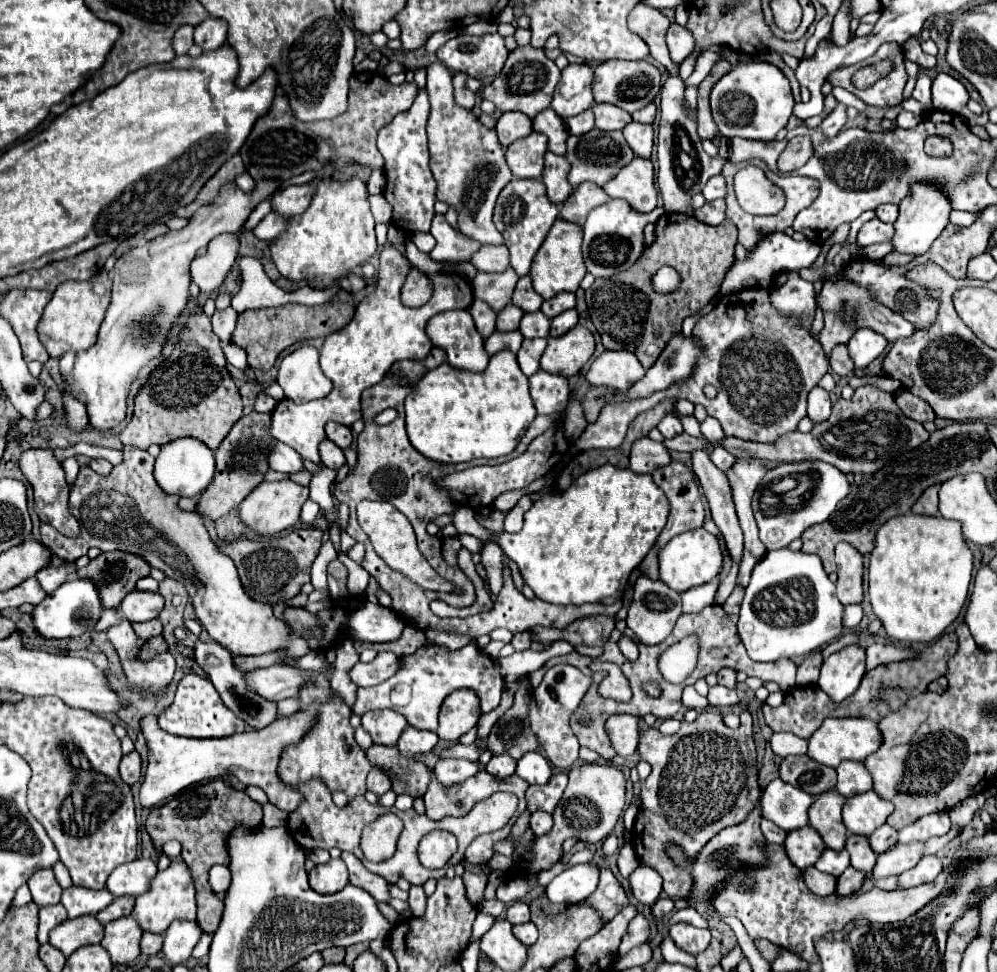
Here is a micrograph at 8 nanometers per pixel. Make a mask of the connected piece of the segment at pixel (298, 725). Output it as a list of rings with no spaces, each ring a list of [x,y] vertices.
[[[314,707],[306,711],[298,711],[284,719],[276,719],[260,731],[248,731],[248,733],[230,735],[222,739],[188,739],[188,737],[170,735],[164,729],[160,729],[156,717],[152,715],[144,717],[140,725],[148,743],[148,767],[140,787],[140,805],[156,807],[164,799],[172,797],[174,793],[178,793],[188,785],[194,785],[198,781],[212,781],[216,777],[232,773],[244,785],[260,787],[268,795],[268,801],[272,805],[290,813],[298,807],[300,797],[296,791],[292,791],[286,783],[278,779],[276,769],[278,769],[282,749],[286,745],[298,743],[300,737],[312,727],[312,723],[314,723]]]

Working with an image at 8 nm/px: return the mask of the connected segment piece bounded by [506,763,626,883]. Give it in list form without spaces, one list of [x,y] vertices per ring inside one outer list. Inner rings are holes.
[[[586,763],[586,765],[572,767],[572,771],[568,773],[568,779],[570,781],[568,781],[568,787],[562,795],[562,801],[554,809],[554,827],[550,829],[550,833],[534,839],[532,857],[528,861],[518,863],[518,865],[514,863],[512,869],[506,871],[508,877],[512,877],[512,879],[518,877],[528,883],[536,883],[540,871],[550,869],[554,863],[558,863],[562,859],[562,843],[568,837],[576,835],[584,843],[598,843],[612,833],[612,829],[624,809],[624,795],[626,795],[624,773],[612,765]],[[516,867],[518,867],[518,871],[516,871]]]

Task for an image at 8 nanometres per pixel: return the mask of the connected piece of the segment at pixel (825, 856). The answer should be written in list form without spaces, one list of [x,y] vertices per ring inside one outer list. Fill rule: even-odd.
[[[826,849],[822,853],[822,857],[816,861],[814,867],[818,867],[820,871],[824,873],[830,873],[834,877],[842,875],[844,869],[850,865],[850,857],[848,857],[848,851],[832,851],[832,849]]]

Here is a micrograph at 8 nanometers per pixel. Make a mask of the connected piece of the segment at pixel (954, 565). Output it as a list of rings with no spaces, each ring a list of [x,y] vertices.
[[[904,513],[892,517],[876,533],[876,547],[870,557],[870,579],[868,595],[872,601],[874,615],[882,621],[888,637],[894,641],[910,643],[932,643],[936,641],[948,625],[960,615],[968,599],[968,587],[972,577],[972,551],[968,549],[962,527],[958,521],[946,521],[942,517],[924,517],[914,513]]]

